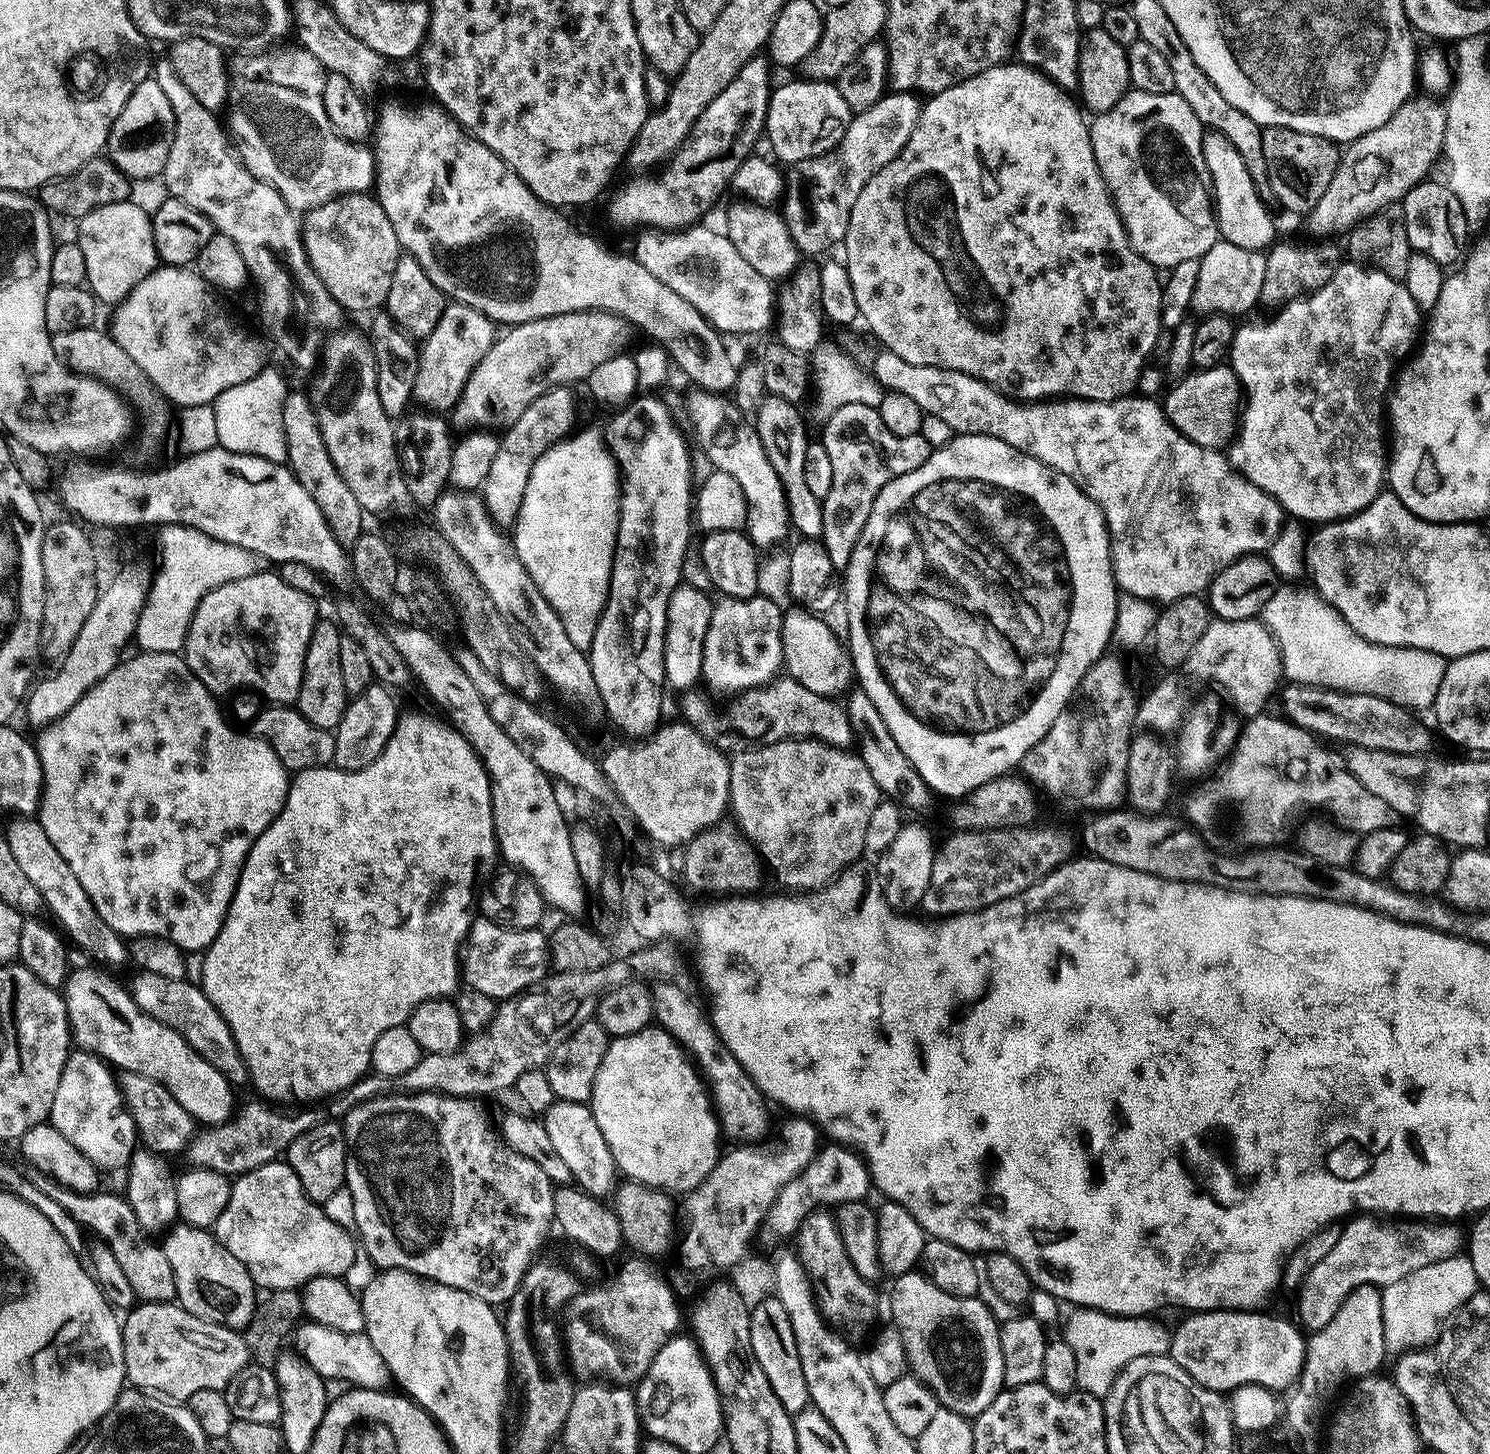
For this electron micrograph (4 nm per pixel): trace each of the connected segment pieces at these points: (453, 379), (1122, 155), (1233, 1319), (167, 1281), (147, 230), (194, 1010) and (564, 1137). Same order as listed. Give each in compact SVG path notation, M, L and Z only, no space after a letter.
M445 303L442 318L438 318L438 326L434 326L434 330L430 330L430 334L423 337L419 345L418 370L412 383L415 403L442 414L447 413L447 408L454 407L464 388L469 387L468 379L473 368L482 362L490 346L496 343L496 328L497 325L486 313L471 308L469 304Z
M1129 90L1110 110L1099 113L1090 127L1098 170L1108 183L1112 202L1138 255L1160 270L1169 270L1186 258L1204 256L1206 250L1216 244L1218 225L1212 179L1206 170L1206 158L1202 158L1202 138L1206 129L1194 110L1190 110L1186 98L1174 90L1166 94Z
M1217 1309L1214 1312L1193 1311L1180 1325L1176 1332L1171 1333L1168 1342L1167 1355L1172 1357L1173 1362L1182 1366L1190 1378L1198 1383L1207 1385L1208 1376L1204 1373L1204 1363L1207 1360L1216 1360L1216 1372L1220 1376L1240 1376L1236 1378L1252 1378L1248 1376L1280 1376L1280 1384L1284 1390L1291 1389L1296 1384L1300 1371L1304 1369L1304 1349L1306 1347L1305 1337L1300 1337L1301 1329L1290 1321L1252 1312L1245 1309Z
M48 1182L43 1189L59 1205L63 1206L70 1215L84 1228L97 1232L99 1239L107 1244L114 1258L118 1258L118 1266L130 1282L137 1297L144 1302L172 1302L176 1300L176 1282L174 1270L170 1270L170 1262L166 1262L166 1254L159 1243L147 1244L146 1233L141 1228L138 1218L130 1202L123 1195L115 1196L112 1192L97 1190L94 1192L75 1192L73 1188Z
M131 199L114 202L110 206L98 206L98 210L90 210L90 214L79 217L74 242L82 250L86 261L86 287L101 305L115 305L128 295L130 289L138 286L146 274L158 267L158 255L154 246L154 230L149 209L140 204L132 204Z
M143 970L133 971L132 981L127 981L128 993L134 998L136 1005L156 1020L178 1030L190 1042L190 1046L211 1061L213 1065L225 1074L241 1071L242 1057L240 1050L234 1040L234 1034L222 1018L222 1014L210 1002L210 998L200 987L199 983L187 978L162 978L162 974L145 972Z
M553 1099L551 1106L542 1113L542 1123L555 1153L566 1162L580 1191L597 1198L611 1197L618 1184L618 1169L606 1138L602 1138L602 1129L598 1127L598 1122L594 1122L591 1107L588 1104Z

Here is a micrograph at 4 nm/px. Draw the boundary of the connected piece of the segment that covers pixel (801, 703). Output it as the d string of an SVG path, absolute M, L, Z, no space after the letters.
M787 674L769 681L763 687L745 689L733 699L736 701L732 708L725 712L715 712L711 702L702 693L692 691L696 690L688 690L681 695L685 695L680 700L683 719L721 750L794 739L821 740L824 744L847 749L854 740L850 718L843 703L822 694L814 694L814 690L806 690L806 686Z

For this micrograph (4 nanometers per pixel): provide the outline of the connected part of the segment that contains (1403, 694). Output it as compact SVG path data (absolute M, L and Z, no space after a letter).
M1280 588L1262 607L1262 621L1276 639L1281 669L1294 684L1381 696L1401 708L1431 709L1449 661L1430 650L1382 646L1362 638L1314 590Z

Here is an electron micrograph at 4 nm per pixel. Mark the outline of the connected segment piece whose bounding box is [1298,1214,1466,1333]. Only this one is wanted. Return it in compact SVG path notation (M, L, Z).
M1360 1214L1357 1217L1357 1220L1349 1219L1349 1224L1345 1223L1341 1227L1338 1242L1334 1242L1334 1250L1330 1250L1330 1254L1326 1254L1318 1266L1308 1271L1304 1283L1298 1289L1299 1323L1305 1329L1308 1327L1309 1333L1322 1330L1322 1326L1326 1326L1326 1322L1338 1314L1338 1306L1342 1306L1350 1290L1363 1284L1393 1284L1406 1278L1406 1274L1414 1274L1414 1270L1422 1270L1422 1266L1430 1266L1457 1255L1466 1244L1465 1233L1460 1233L1452 1222L1395 1224L1392 1221L1395 1219L1381 1218L1376 1214Z

